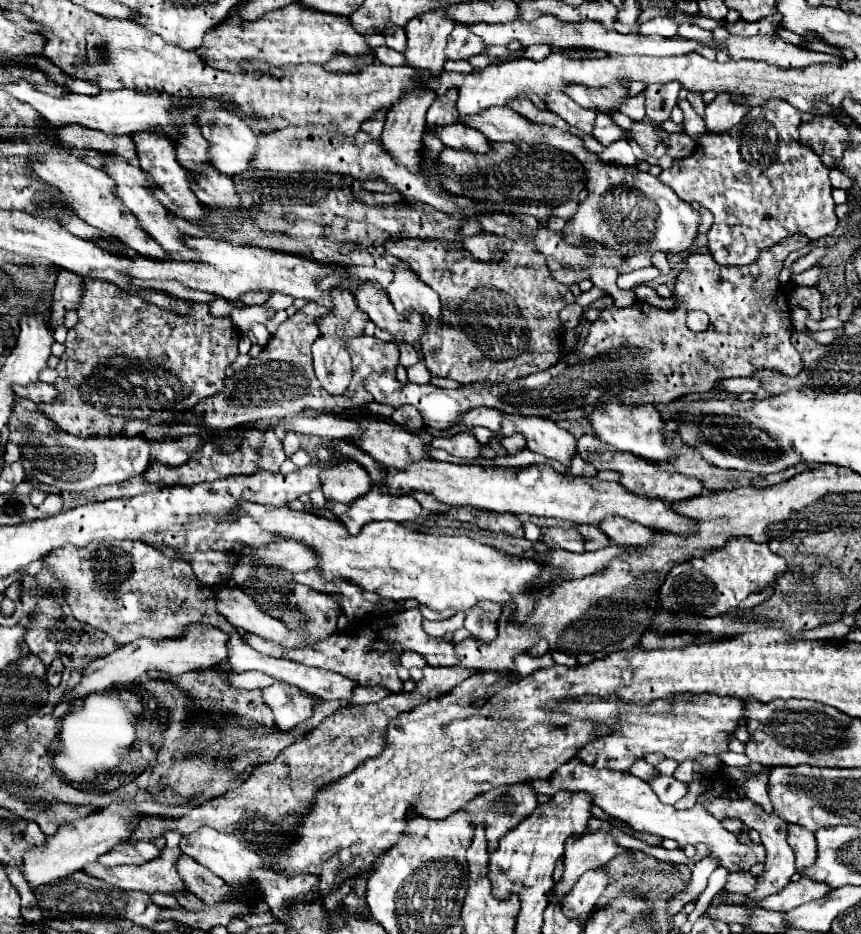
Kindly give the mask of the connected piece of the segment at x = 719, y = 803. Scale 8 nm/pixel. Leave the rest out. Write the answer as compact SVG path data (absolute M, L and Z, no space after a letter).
M714 798L710 804L708 804L708 810L712 810L712 814L716 814L716 818L740 818L744 822L744 826L748 830L756 830L762 838L762 844L766 848L766 868L764 872L760 874L760 884L756 886L756 890L768 890L768 894L776 894L780 892L788 882L790 882L790 876L796 872L794 868L794 852L788 844L788 822L784 818L780 818L778 814L774 812L766 812L764 808L760 808L756 802L752 802L750 798L736 798L736 800L730 800L730 802L724 802L722 798Z

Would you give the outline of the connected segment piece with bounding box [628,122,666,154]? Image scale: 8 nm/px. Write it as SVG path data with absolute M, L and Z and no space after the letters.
M634 122L632 132L628 132L628 138L634 138L648 154L654 152L656 142L660 142L660 136L666 134L658 124L650 122Z

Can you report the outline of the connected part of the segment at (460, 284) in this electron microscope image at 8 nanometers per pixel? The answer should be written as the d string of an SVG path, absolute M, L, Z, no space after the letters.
M462 234L454 236L452 240L404 238L386 244L388 254L408 262L410 268L418 274L418 278L440 294L444 314L440 322L432 318L424 318L428 328L424 332L424 342L420 342L424 364L432 376L452 378L464 386L472 382L484 382L484 380L512 382L528 374L548 370L560 360L564 324L558 314L564 306L574 302L574 294L570 292L570 286L560 284L552 278L546 266L546 258L536 254L536 250L528 246L528 242L512 242L508 238L502 238L502 242L506 250L504 262L476 260L472 254L468 254L462 248Z

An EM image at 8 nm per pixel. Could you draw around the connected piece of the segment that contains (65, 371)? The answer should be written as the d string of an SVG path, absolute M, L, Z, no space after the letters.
M84 278L84 284L86 290L76 308L80 322L68 330L66 352L56 368L60 376L54 386L60 398L56 398L54 404L40 406L64 432L80 438L114 437L126 434L126 422L130 420L160 426L176 420L202 398L224 390L226 368L238 358L238 334L230 316L216 318L208 312L208 304L198 302L188 316L178 316L128 294L116 284L96 278Z

